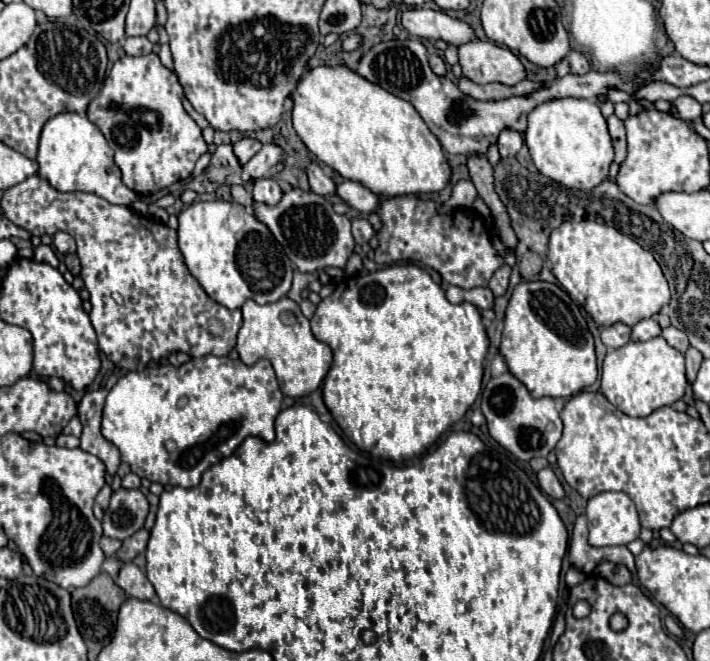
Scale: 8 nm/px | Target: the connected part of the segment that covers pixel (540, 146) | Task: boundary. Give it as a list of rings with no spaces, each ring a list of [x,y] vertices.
[[[563,97],[537,105],[527,117],[525,145],[535,167],[569,189],[589,191],[599,185],[609,175],[609,165],[613,163],[613,145],[607,133],[605,117],[599,105],[589,99]]]

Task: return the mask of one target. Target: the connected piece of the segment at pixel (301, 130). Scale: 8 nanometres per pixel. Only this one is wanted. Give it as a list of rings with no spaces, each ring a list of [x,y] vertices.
[[[319,65],[301,75],[291,93],[293,129],[305,147],[343,179],[357,181],[383,197],[419,195],[447,185],[451,169],[441,143],[419,113],[393,93],[365,81],[345,65]]]

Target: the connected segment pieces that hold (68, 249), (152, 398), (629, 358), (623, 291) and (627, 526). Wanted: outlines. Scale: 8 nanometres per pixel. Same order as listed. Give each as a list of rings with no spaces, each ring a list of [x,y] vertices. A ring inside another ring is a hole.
[[[59,231],[59,233],[55,235],[55,247],[57,247],[57,251],[61,251],[61,253],[75,253],[75,239],[73,239],[69,233]]]
[[[205,355],[201,359],[191,359],[181,367],[161,365],[123,375],[107,395],[101,433],[121,451],[121,459],[135,475],[161,485],[197,487],[203,471],[217,463],[221,455],[231,455],[245,437],[261,437],[265,443],[273,441],[273,425],[277,413],[281,411],[281,401],[283,393],[267,359],[247,367],[241,359]]]
[[[663,337],[649,341],[629,341],[623,347],[609,349],[601,367],[601,393],[611,405],[629,417],[647,417],[651,411],[663,405],[673,405],[685,395],[685,359],[667,345]]]
[[[581,221],[581,223],[563,223],[557,229],[551,231],[549,237],[549,255],[551,271],[564,290],[571,295],[571,299],[595,319],[599,327],[609,327],[613,323],[625,323],[635,325],[641,319],[653,317],[659,313],[659,309],[669,303],[671,291],[667,285],[667,279],[663,277],[663,271],[655,257],[645,251],[639,243],[625,237],[621,231],[595,221]]]
[[[599,493],[591,497],[585,515],[593,547],[627,545],[639,537],[639,517],[625,493]]]

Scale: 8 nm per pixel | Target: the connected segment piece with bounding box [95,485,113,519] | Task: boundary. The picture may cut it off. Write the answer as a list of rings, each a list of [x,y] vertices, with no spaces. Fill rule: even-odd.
[[[105,485],[99,493],[97,493],[97,497],[95,497],[95,511],[97,511],[97,517],[101,519],[101,511],[105,511],[107,507],[109,507],[109,497],[111,497],[111,487],[109,485]]]

